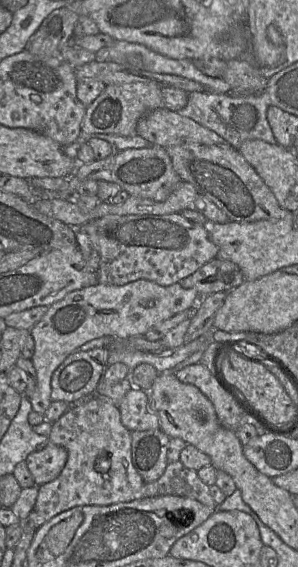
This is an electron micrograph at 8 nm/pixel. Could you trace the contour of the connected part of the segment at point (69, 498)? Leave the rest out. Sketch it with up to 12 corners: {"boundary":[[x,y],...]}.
{"boundary":[[93,395],[52,424],[68,458],[39,486],[36,529],[77,506],[143,498],[131,431]]}

